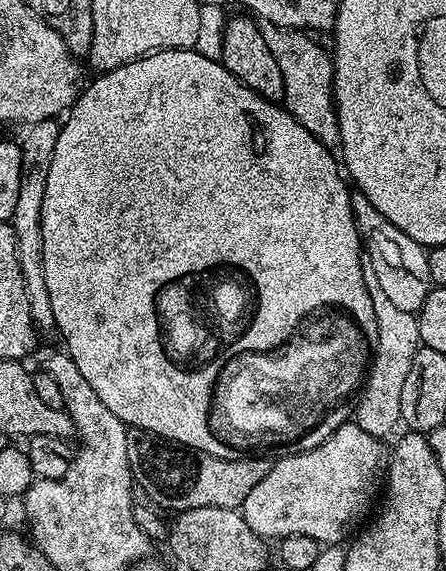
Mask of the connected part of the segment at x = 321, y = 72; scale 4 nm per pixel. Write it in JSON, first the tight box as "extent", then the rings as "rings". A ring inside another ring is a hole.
{"extent":[260,22,338,147],"rings":[[[262,22],[260,29],[264,44],[276,56],[280,64],[280,76],[284,76],[284,109],[291,114],[316,140],[333,147],[338,142],[338,113],[334,110],[334,59],[331,51],[313,42],[309,33],[286,30],[271,22]]]}

